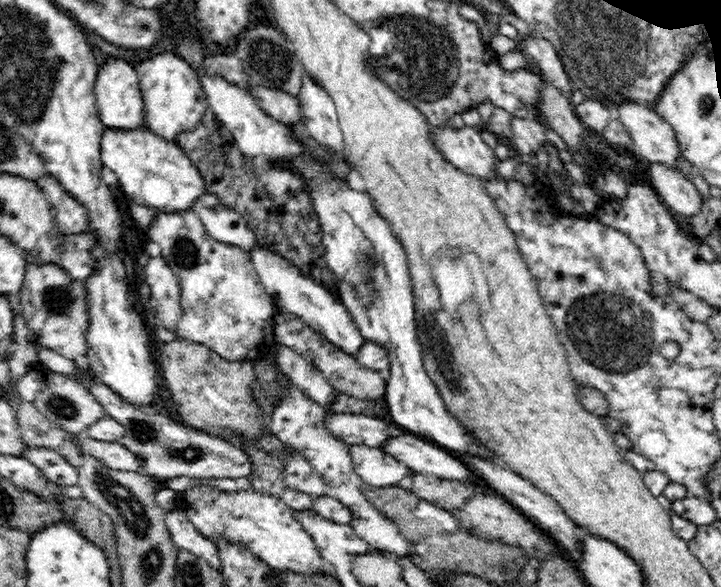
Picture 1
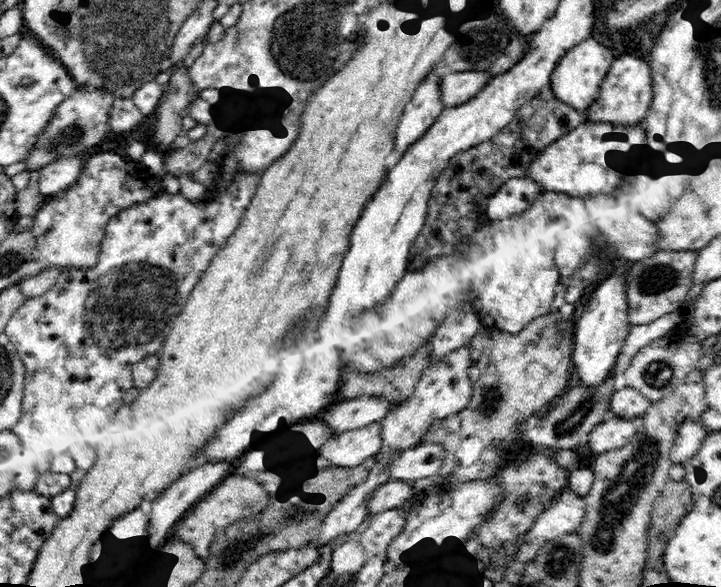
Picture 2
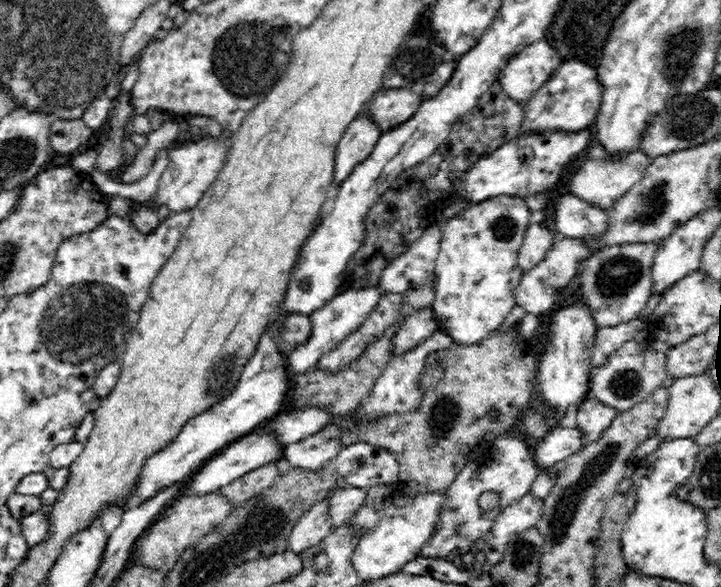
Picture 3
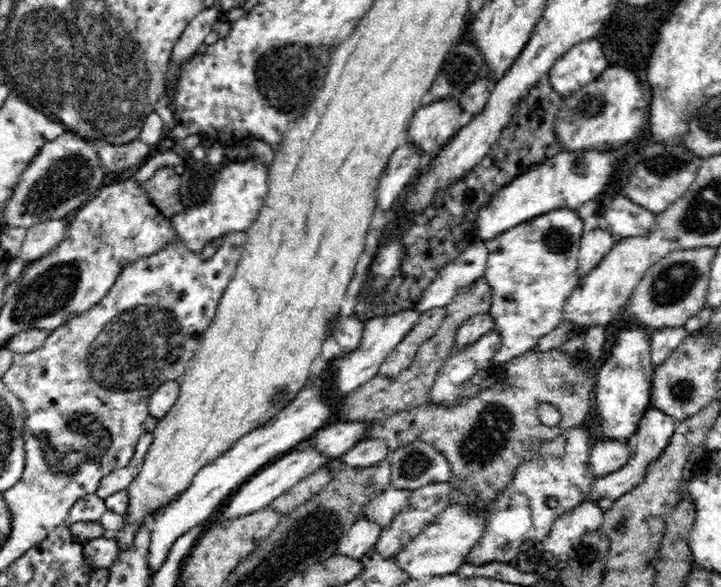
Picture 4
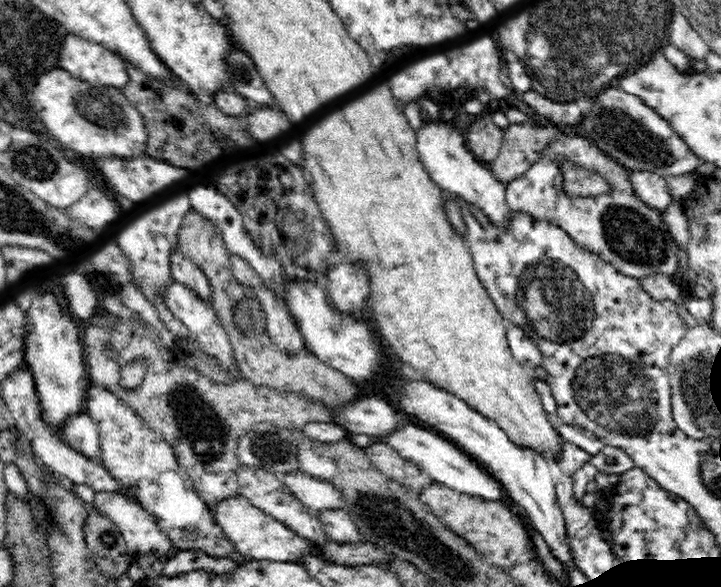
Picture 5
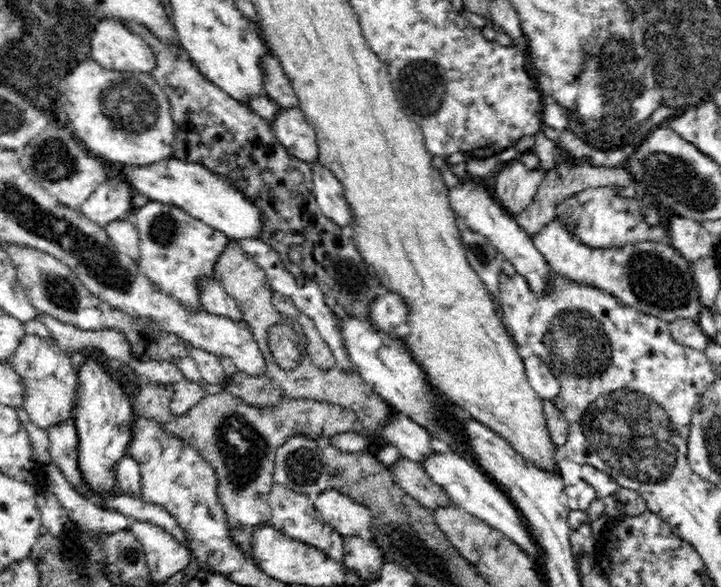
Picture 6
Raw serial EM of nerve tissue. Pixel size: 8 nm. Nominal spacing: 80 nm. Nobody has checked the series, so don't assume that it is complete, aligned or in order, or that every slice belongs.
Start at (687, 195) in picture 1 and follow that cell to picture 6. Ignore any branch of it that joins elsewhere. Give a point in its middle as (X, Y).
(688, 237)

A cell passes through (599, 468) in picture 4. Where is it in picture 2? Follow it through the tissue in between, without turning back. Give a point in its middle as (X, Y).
(607, 434)

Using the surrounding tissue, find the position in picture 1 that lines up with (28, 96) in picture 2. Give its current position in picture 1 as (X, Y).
(706, 117)

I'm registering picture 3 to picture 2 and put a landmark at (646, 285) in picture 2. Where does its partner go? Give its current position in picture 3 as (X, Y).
(610, 282)

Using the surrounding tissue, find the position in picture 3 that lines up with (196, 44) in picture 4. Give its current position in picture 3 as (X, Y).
(158, 27)

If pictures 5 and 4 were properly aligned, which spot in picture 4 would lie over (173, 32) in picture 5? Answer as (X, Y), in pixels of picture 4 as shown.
(513, 29)

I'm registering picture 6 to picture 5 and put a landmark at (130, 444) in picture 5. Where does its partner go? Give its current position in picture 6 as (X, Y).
(168, 473)

